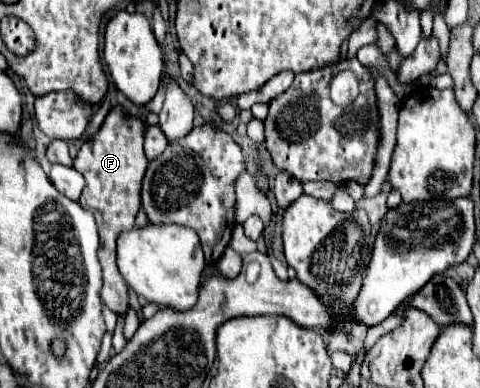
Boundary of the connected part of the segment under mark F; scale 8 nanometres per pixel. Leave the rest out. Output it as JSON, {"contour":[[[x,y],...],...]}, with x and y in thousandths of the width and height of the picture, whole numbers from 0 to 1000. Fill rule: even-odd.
{"contour":[[[233,278],[217,304],[208,335],[192,356],[175,361],[175,371],[163,387],[163,402],[154,407],[154,433],[179,464],[179,485],[171,490],[163,521],[167,531],[175,531],[175,541],[188,541],[196,552],[208,603],[204,670],[213,686],[217,722],[213,778],[242,809],[258,809],[267,799],[267,732],[258,727],[242,686],[242,613],[250,598],[279,588],[279,562],[292,541],[292,479],[308,428],[296,381],[300,340],[304,320],[296,304],[267,299],[254,278],[250,289]]]}

